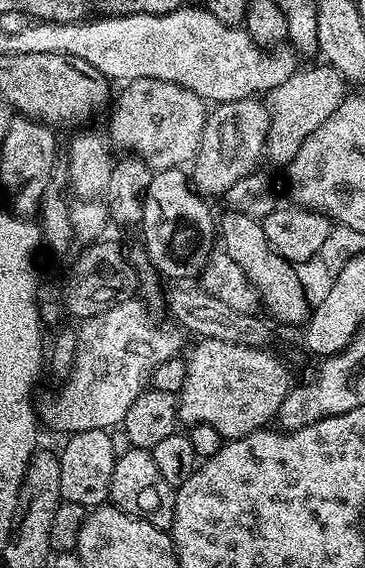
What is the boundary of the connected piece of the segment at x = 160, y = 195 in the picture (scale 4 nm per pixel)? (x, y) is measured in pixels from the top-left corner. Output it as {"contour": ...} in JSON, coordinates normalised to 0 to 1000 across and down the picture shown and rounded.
{"contour":[[[444,296],[419,308],[411,327],[395,336],[395,423],[389,435],[441,488],[471,496],[515,496],[545,488],[573,451],[586,442],[597,394],[581,387],[573,354],[551,345],[521,322],[504,296]]]}

